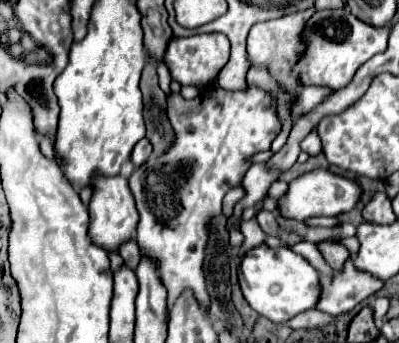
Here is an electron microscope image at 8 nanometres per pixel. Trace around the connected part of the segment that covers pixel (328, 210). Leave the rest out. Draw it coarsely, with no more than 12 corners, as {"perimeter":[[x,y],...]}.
{"perimeter":[[313,170],[277,200],[283,216],[339,216],[359,204],[357,180]]}

